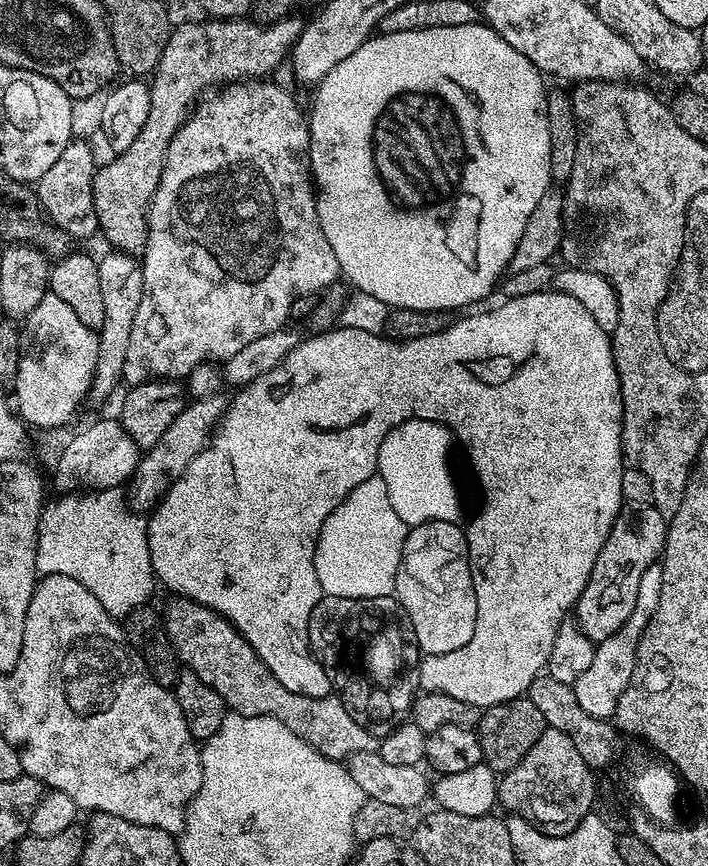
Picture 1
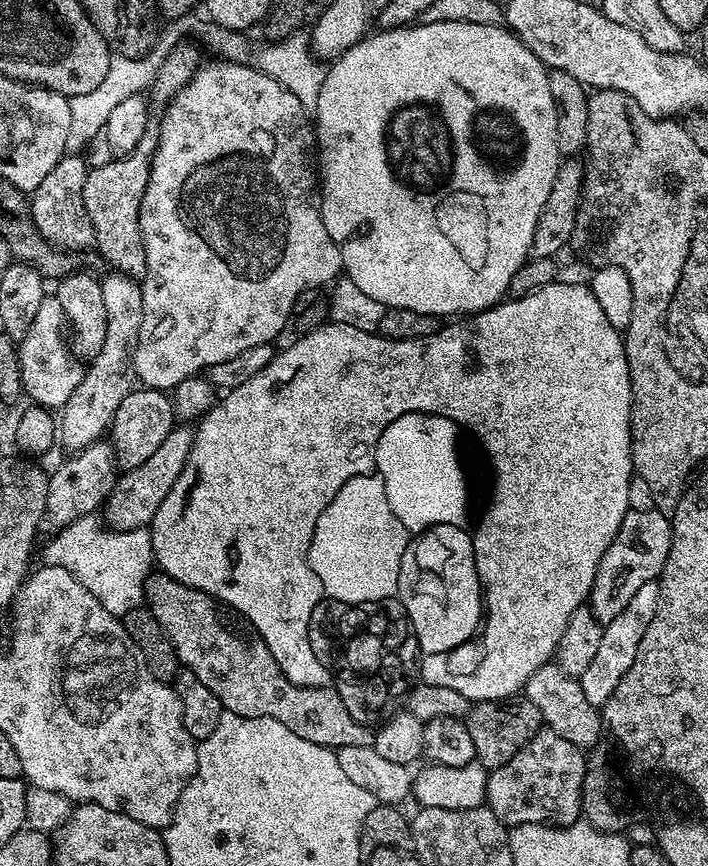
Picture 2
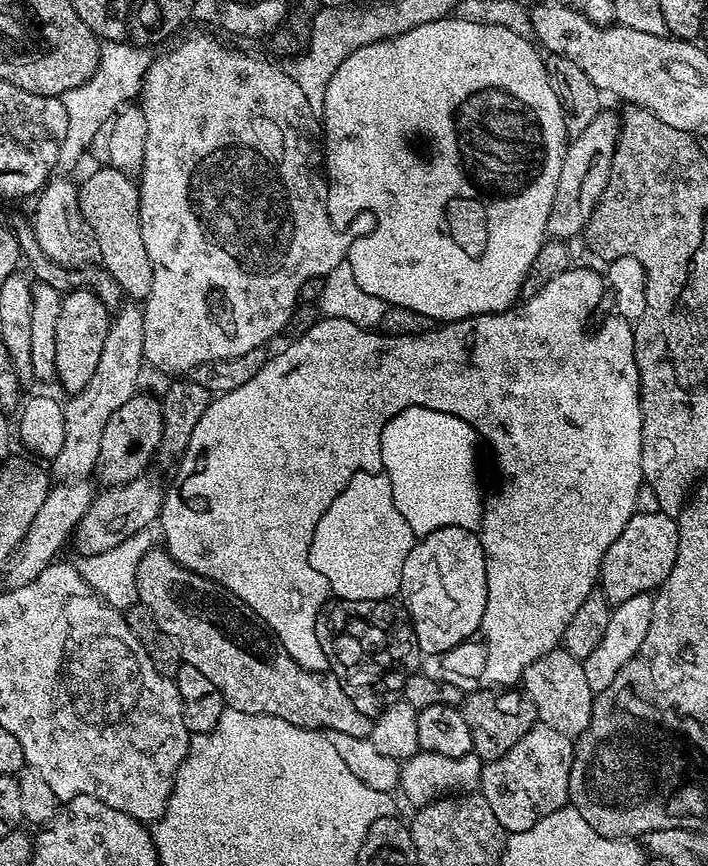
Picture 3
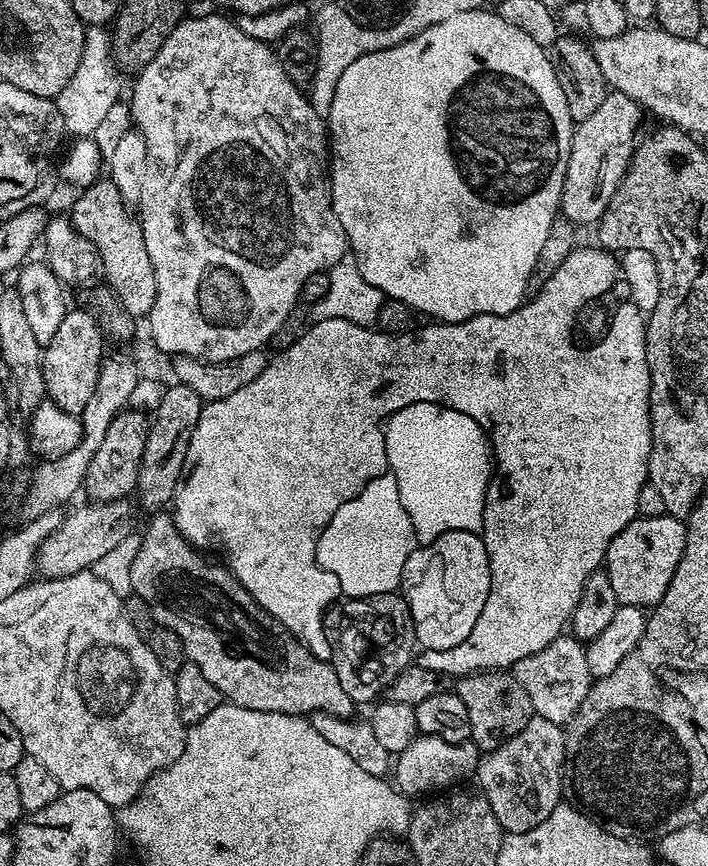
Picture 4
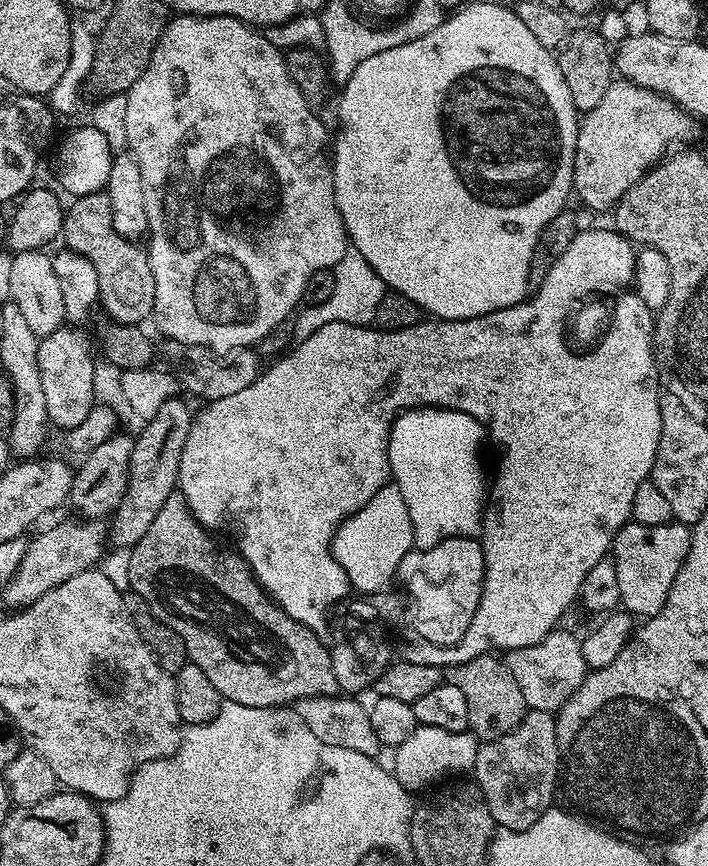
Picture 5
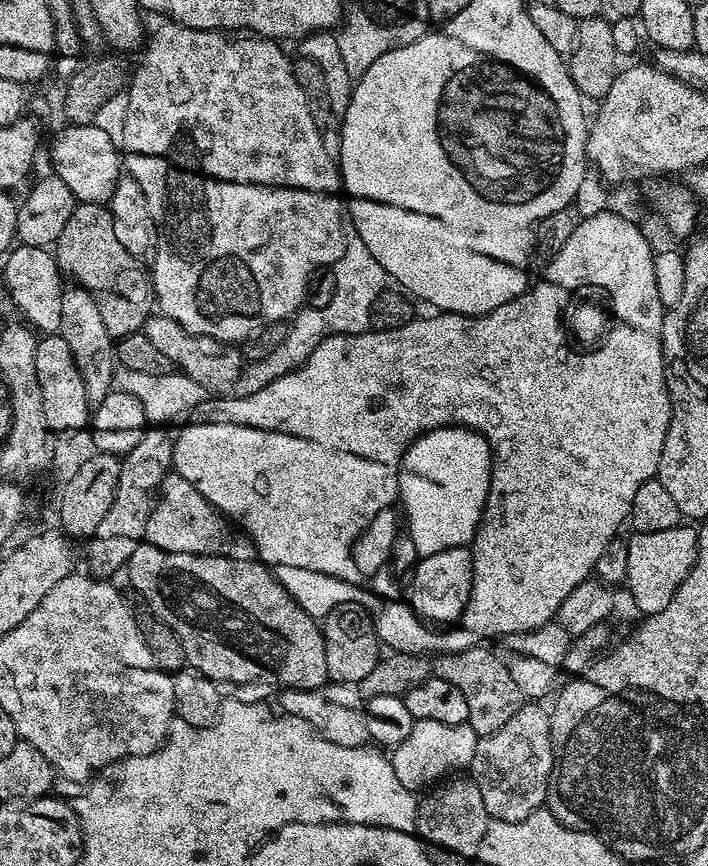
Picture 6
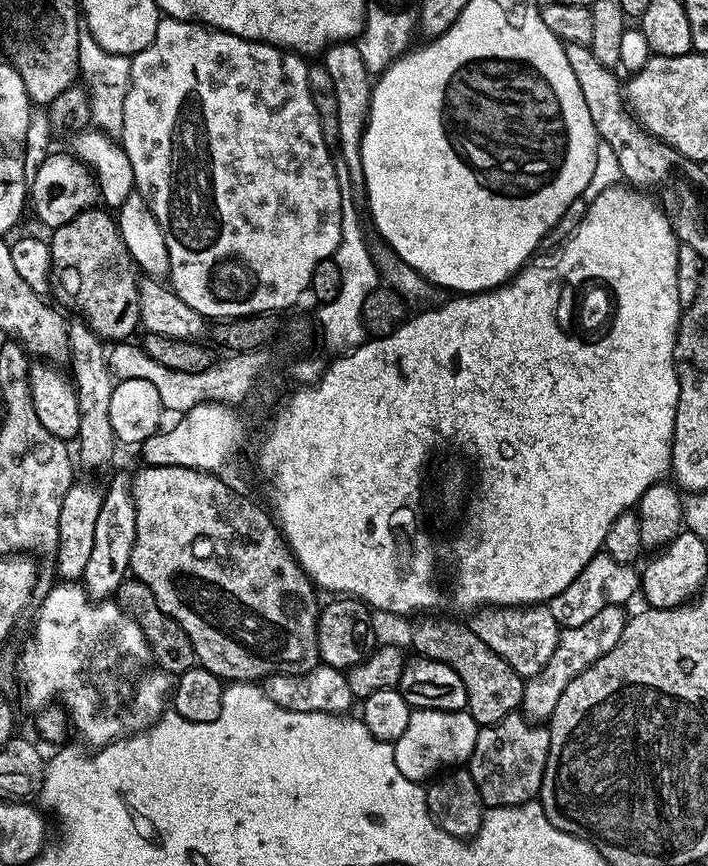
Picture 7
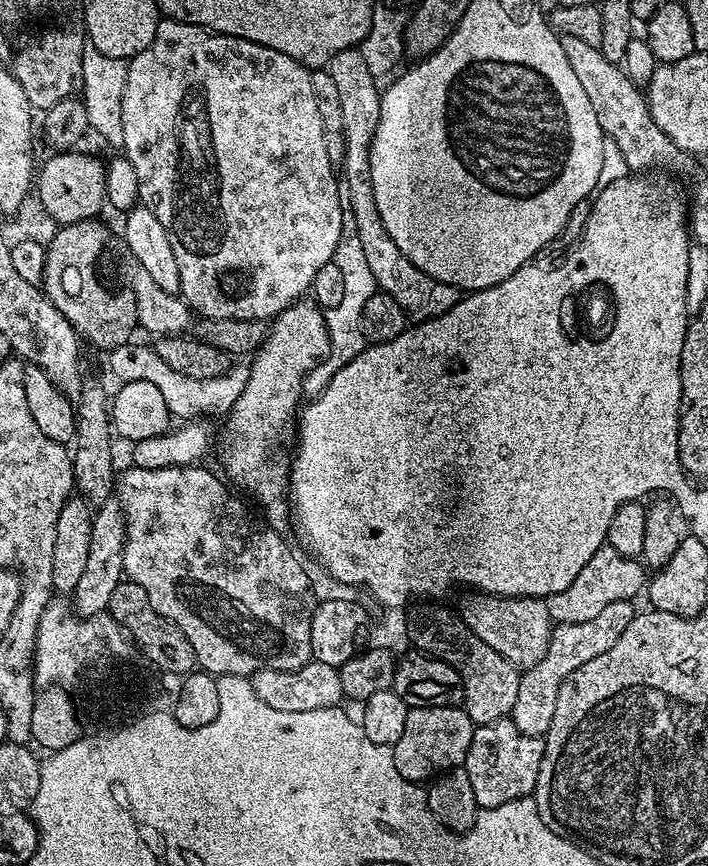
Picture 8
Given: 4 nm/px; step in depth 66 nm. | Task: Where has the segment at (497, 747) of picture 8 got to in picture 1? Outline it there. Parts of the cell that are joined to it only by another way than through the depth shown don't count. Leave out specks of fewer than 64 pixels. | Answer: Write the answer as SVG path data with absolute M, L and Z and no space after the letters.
M545 727L542 738L538 738L538 742L530 746L530 754L526 754L526 758L522 758L518 766L514 766L499 777L497 801L500 808L505 808L505 813L522 817L542 832L549 834L573 832L582 822L582 818L586 818L593 811L596 780L592 776L595 776L593 769L586 766L582 754L578 754L578 749L574 747L574 742L570 742L567 734L562 734L562 730Z

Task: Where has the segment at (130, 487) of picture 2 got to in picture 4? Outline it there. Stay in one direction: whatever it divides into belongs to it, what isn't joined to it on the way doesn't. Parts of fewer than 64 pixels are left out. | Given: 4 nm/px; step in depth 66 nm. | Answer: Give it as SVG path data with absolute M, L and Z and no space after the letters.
M123 499L118 501L106 501L104 503L84 502L81 508L76 508L71 513L65 515L64 521L58 526L58 530L54 534L50 534L50 538L46 538L46 542L42 542L42 546L36 555L36 572L45 580L53 580L55 576L69 576L70 574L78 574L79 572L87 572L92 570L99 559L110 554L111 550L118 546L123 539L133 535L136 524L136 516L132 513L131 499Z

